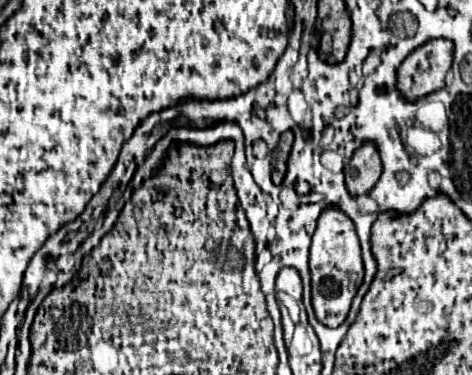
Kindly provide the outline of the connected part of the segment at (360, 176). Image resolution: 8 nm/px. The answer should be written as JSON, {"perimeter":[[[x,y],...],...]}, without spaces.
{"perimeter":[[[364,142],[352,154],[352,160],[344,168],[344,174],[346,174],[346,186],[352,196],[368,194],[382,174],[378,148],[372,142]]]}

